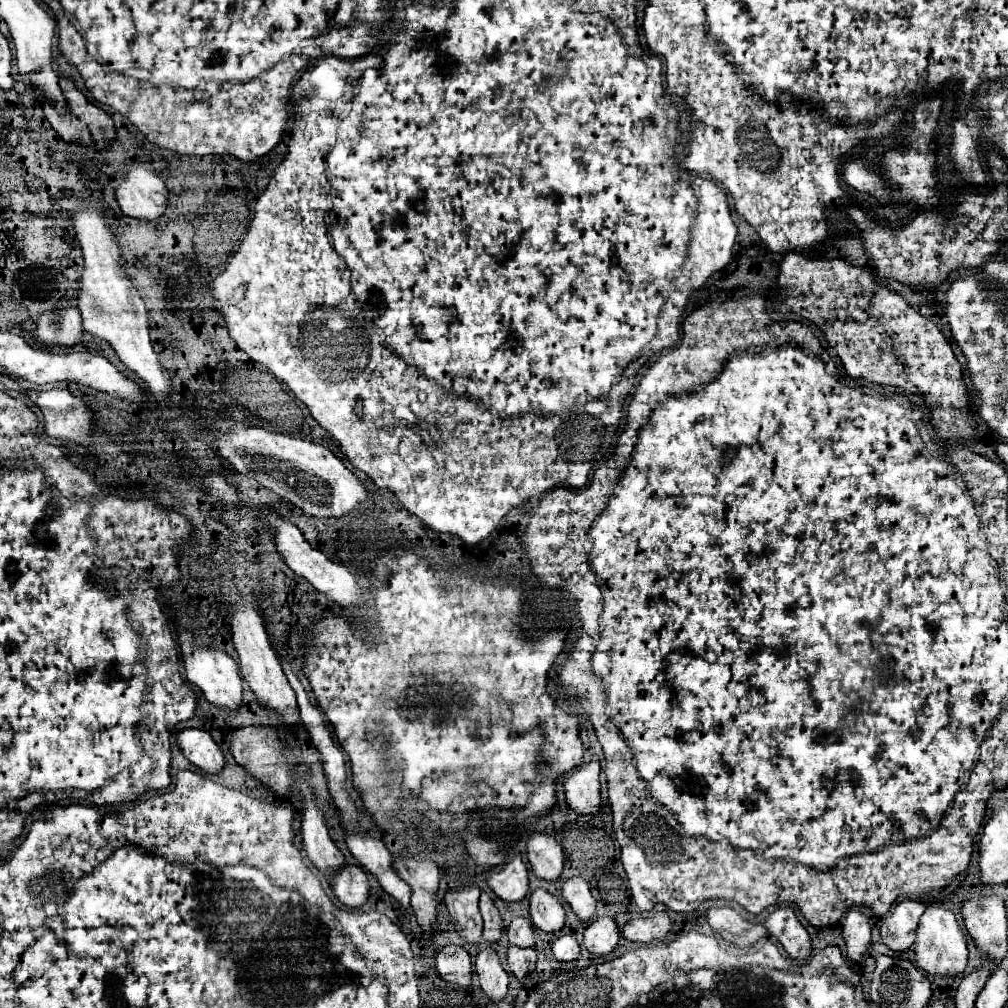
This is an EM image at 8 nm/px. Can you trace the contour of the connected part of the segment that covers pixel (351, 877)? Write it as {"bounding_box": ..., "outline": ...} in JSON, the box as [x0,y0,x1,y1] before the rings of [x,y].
{"bounding_box":[333,865,369,907],"outline":[[[347,865],[333,877],[333,893],[345,907],[363,907],[369,899],[369,881],[361,867]]]}

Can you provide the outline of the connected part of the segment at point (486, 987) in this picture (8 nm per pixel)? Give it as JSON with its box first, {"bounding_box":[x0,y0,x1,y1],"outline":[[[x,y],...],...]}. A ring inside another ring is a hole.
{"bounding_box":[475,947,509,1001],"outline":[[[487,947],[483,949],[477,959],[475,959],[475,969],[477,969],[477,975],[479,975],[479,983],[481,983],[481,989],[485,991],[485,995],[491,999],[491,1001],[503,1001],[505,995],[507,995],[507,985],[509,985],[509,975],[507,971],[501,967],[499,963],[499,957],[497,953]]]}

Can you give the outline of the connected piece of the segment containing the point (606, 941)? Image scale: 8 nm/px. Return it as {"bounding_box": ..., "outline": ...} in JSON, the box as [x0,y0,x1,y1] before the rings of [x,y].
{"bounding_box":[583,917,619,957],"outline":[[[599,917],[593,923],[587,925],[583,945],[587,947],[589,953],[595,957],[609,955],[619,941],[619,927],[613,921],[613,917]]]}

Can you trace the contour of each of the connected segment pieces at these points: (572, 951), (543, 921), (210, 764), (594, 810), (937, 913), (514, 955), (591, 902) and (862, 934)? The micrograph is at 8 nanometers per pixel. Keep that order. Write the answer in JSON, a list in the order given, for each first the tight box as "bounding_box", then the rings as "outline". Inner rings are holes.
[{"bounding_box":[553,935,579,961],"outline":[[[561,935],[553,943],[553,959],[557,961],[575,961],[579,959],[579,943],[573,935]]]},{"bounding_box":[529,889,565,933],"outline":[[[537,889],[535,893],[531,893],[529,913],[531,913],[533,925],[545,933],[557,933],[565,925],[565,909],[551,893],[543,889]]]},{"bounding_box":[177,729,225,773],"outline":[[[185,729],[177,735],[177,743],[185,757],[205,773],[219,773],[225,767],[223,753],[213,737],[203,729]]]},{"bounding_box":[565,759,601,815],"outline":[[[593,759],[565,779],[565,797],[567,805],[577,815],[597,815],[601,809],[601,779],[599,779],[599,761]]]},{"bounding_box":[913,905,967,977],"outline":[[[931,905],[921,915],[913,951],[915,951],[917,965],[925,973],[929,973],[933,977],[955,977],[955,975],[961,975],[965,971],[965,965],[967,965],[967,941],[965,941],[965,935],[961,933],[955,915],[945,907]]]},{"bounding_box":[507,945,537,981],"outline":[[[511,945],[507,951],[507,963],[509,963],[509,971],[521,981],[525,979],[529,973],[535,971],[535,959],[537,953],[535,949],[521,949]]]},{"bounding_box":[563,877,595,923],"outline":[[[573,877],[573,879],[565,881],[565,885],[563,885],[563,897],[571,905],[573,913],[581,921],[589,923],[595,917],[595,899],[593,899],[593,895],[589,891],[587,881],[583,881],[581,877]]]},{"bounding_box":[843,909,871,963],"outline":[[[851,909],[843,923],[843,939],[847,945],[847,957],[853,963],[861,963],[865,955],[869,955],[871,947],[871,925],[869,919],[859,913],[857,909]]]}]

